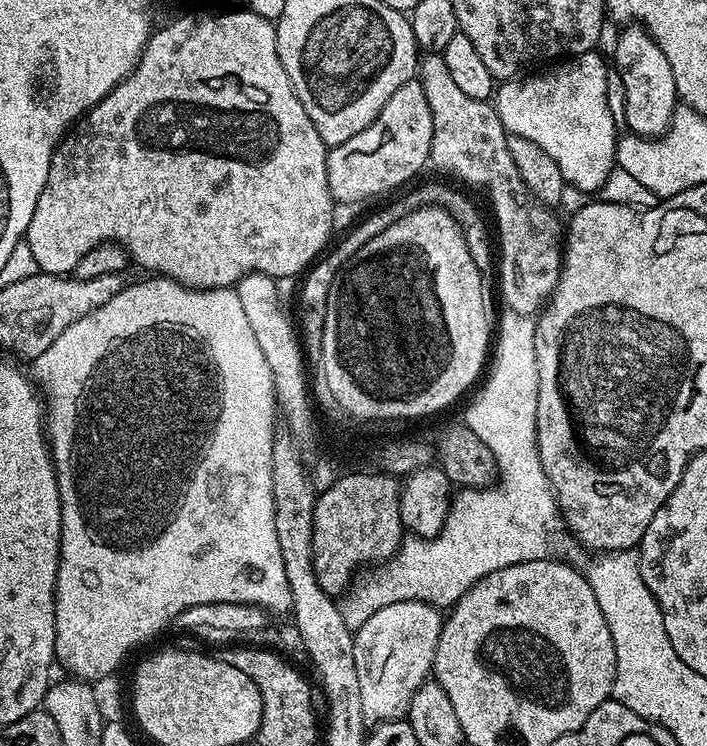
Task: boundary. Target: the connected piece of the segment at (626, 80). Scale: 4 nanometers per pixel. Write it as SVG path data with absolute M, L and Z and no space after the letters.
M631 23L619 29L620 37L616 40L616 68L620 71L620 84L624 87L624 120L628 123L627 131L633 136L655 138L668 131L672 124L672 115L678 107L678 97L674 86L674 70L666 62L666 54L658 50L658 42L638 24Z

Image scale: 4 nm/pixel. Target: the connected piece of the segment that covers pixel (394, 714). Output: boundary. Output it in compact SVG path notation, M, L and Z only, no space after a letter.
M407 600L382 606L360 628L355 629L354 666L358 669L358 690L362 690L365 721L399 720L407 713L410 698L429 679L444 616L434 604Z

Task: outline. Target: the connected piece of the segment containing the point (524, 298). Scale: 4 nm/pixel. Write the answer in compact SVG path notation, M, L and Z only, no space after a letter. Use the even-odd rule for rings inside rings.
M429 52L419 57L418 79L426 90L426 102L430 102L430 118L434 122L428 155L431 167L453 176L448 177L453 181L461 180L456 181L461 185L481 188L488 195L488 200L492 203L492 216L496 219L494 232L498 237L498 281L500 280L500 296L504 299L503 307L509 312L535 317L551 300L558 286L562 263L562 224L556 221L556 216L552 213L555 211L549 205L534 199L528 192L526 182L522 182L522 174L518 174L518 166L514 166L514 158L510 158L509 135L504 131L495 107L491 103L467 96L454 82L441 53Z

